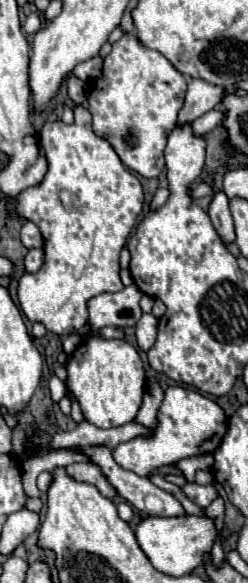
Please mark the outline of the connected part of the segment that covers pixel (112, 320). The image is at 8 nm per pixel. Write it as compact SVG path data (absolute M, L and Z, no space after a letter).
M136 285L124 287L122 291L116 293L102 293L98 297L92 297L88 305L92 329L100 329L108 325L120 329L134 327L142 317L140 299L142 299L142 291Z

